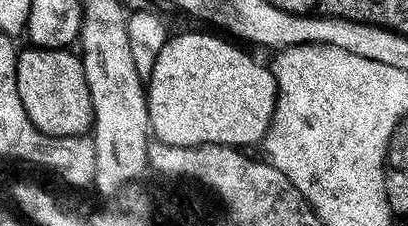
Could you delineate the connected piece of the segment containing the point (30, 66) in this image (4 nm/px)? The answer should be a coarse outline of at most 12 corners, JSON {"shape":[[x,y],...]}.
{"shape":[[17,54],[17,96],[51,138],[86,135],[95,112],[82,57]]}

